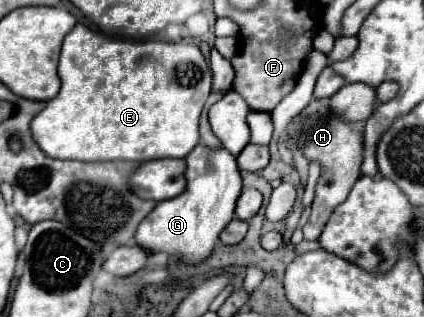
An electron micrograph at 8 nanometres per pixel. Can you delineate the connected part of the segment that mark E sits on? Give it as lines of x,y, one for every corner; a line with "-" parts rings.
77,23
63,39
59,77
61,91
47,101
45,109
31,123
35,141
49,157
77,161
151,161
185,157
199,143
199,119
211,93
213,73
193,43
115,39

